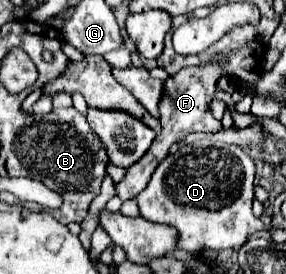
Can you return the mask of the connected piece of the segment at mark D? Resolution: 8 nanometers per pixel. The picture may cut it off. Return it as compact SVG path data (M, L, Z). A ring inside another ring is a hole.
M203 138L193 144L181 144L175 154L169 154L153 172L147 188L135 198L139 202L141 216L151 222L165 222L179 230L179 248L197 252L203 246L213 250L229 250L239 248L247 242L247 238L259 230L263 230L263 222L253 216L253 178L255 178L255 162L251 158L243 158L239 146L229 146L219 140Z

